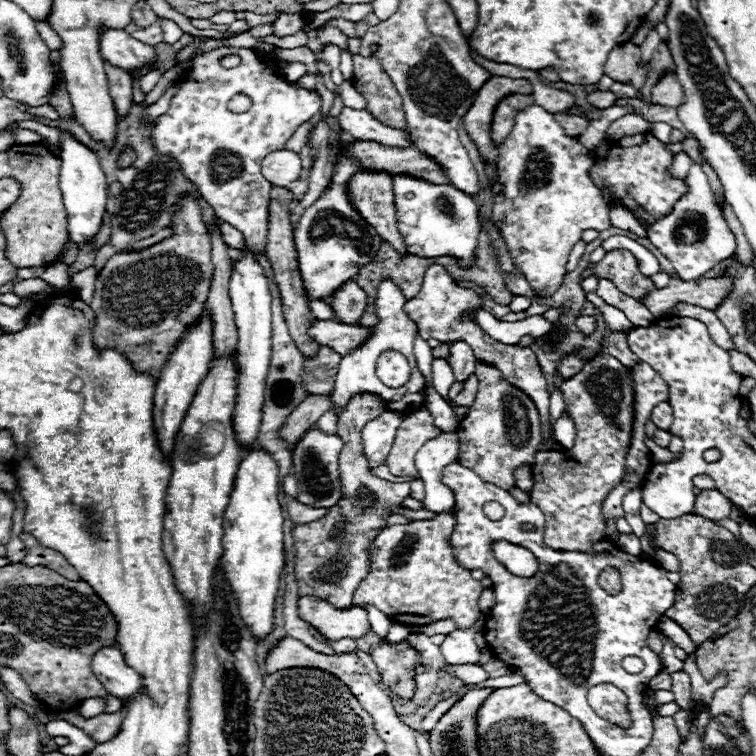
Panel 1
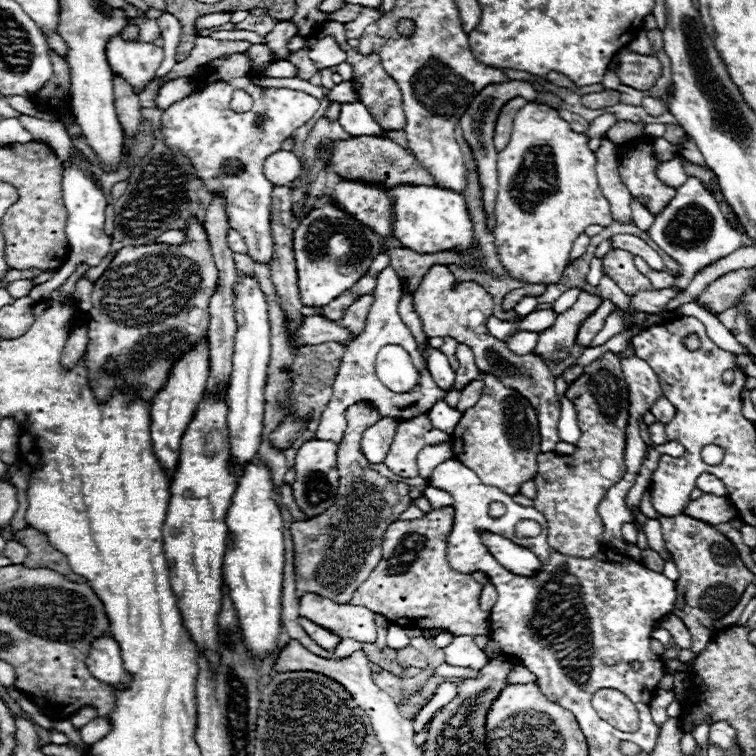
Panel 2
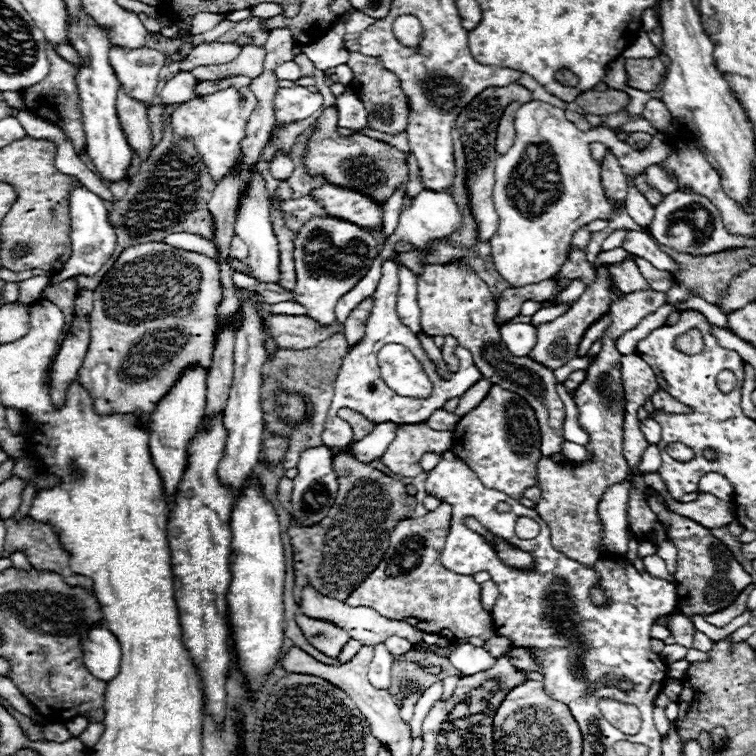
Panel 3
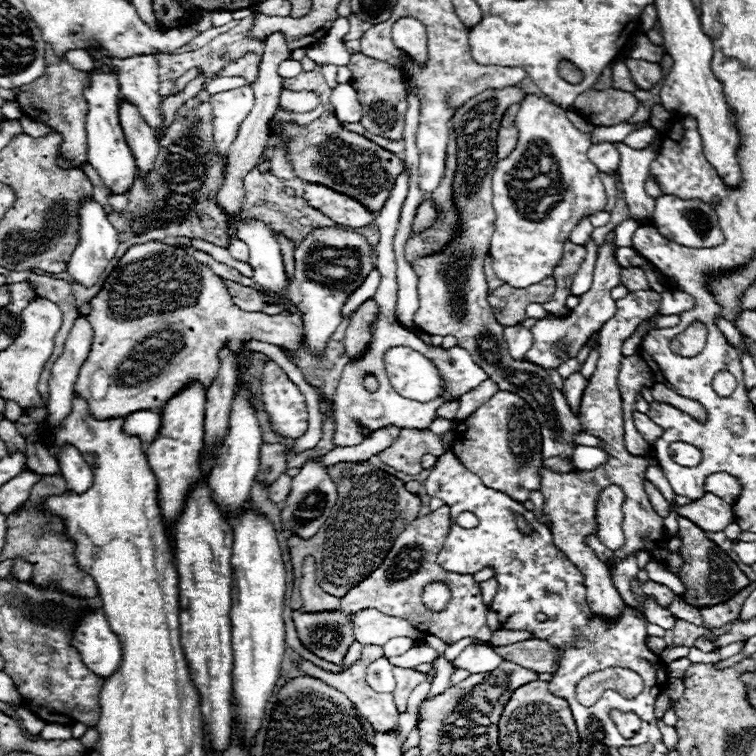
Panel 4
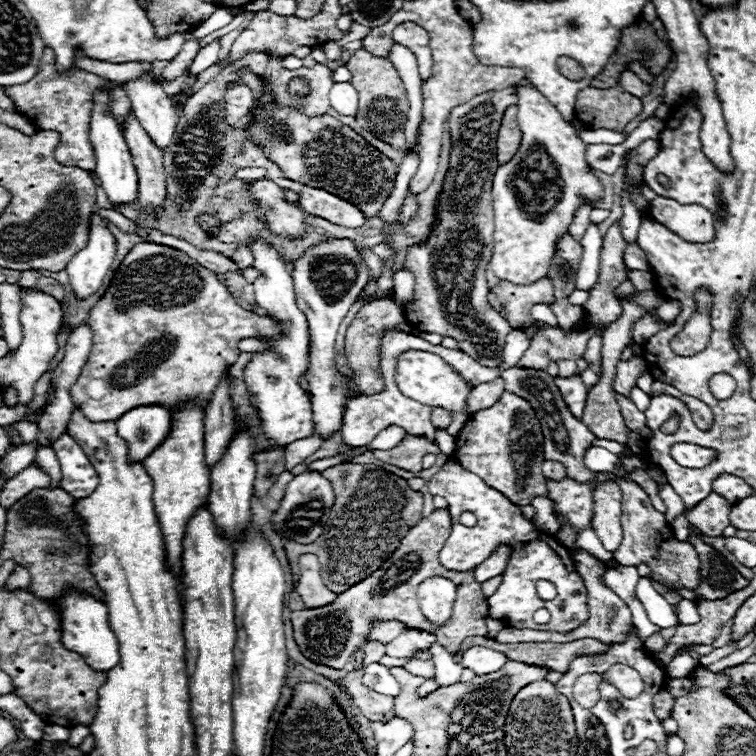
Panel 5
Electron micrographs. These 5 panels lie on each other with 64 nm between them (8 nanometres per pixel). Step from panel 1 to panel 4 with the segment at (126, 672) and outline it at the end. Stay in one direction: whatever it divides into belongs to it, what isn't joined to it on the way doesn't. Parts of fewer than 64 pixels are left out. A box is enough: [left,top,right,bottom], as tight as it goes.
[72,608,120,678]

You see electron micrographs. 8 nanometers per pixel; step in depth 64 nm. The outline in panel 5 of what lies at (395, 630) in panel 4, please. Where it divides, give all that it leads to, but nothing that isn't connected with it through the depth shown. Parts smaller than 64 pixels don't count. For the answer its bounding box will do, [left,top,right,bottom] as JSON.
[366,622,408,644]

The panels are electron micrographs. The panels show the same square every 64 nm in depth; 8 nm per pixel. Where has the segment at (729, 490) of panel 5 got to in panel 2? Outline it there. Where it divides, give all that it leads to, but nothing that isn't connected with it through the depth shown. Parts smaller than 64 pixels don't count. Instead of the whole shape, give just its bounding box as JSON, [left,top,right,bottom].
[696,474,728,496]

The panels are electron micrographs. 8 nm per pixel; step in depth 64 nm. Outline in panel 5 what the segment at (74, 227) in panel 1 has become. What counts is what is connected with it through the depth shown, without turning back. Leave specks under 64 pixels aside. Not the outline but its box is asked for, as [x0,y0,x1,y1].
[66,212,116,300]

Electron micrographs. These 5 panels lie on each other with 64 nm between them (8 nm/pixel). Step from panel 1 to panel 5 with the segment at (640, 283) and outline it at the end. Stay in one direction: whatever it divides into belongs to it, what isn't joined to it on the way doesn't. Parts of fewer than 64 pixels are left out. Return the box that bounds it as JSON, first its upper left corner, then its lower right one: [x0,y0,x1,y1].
[628,270,654,290]

